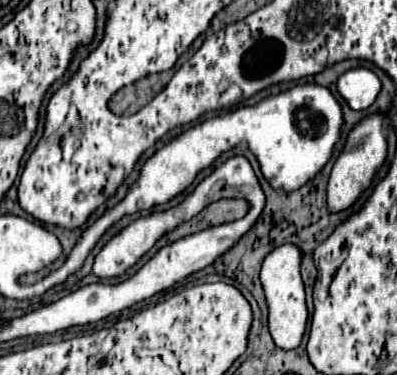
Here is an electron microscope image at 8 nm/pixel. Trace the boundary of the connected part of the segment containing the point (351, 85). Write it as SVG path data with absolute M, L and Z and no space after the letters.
M352 68L338 78L338 92L348 102L348 106L366 110L374 104L380 92L380 80L368 68Z

